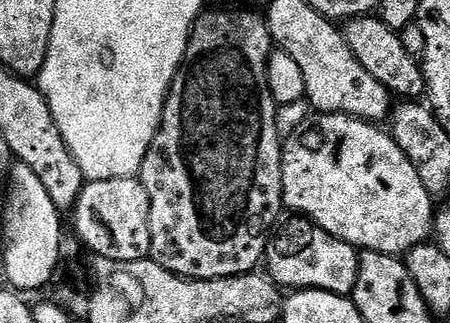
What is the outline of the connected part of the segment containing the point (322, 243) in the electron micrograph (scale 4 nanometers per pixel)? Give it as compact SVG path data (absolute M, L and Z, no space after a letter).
M304 216L289 217L293 218L286 217L276 227L265 247L263 266L268 277L281 288L289 286L298 290L326 290L332 294L352 295L357 279L358 247L331 236Z

